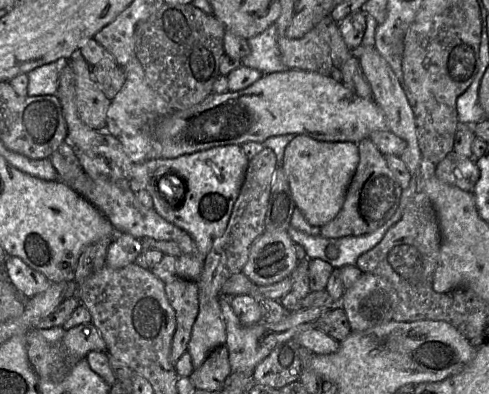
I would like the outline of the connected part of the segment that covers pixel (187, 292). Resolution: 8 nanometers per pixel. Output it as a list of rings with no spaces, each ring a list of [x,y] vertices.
[[[175,276],[165,283],[165,295],[175,312],[176,328],[172,337],[170,359],[173,364],[187,350],[192,327],[199,312],[198,284]]]

